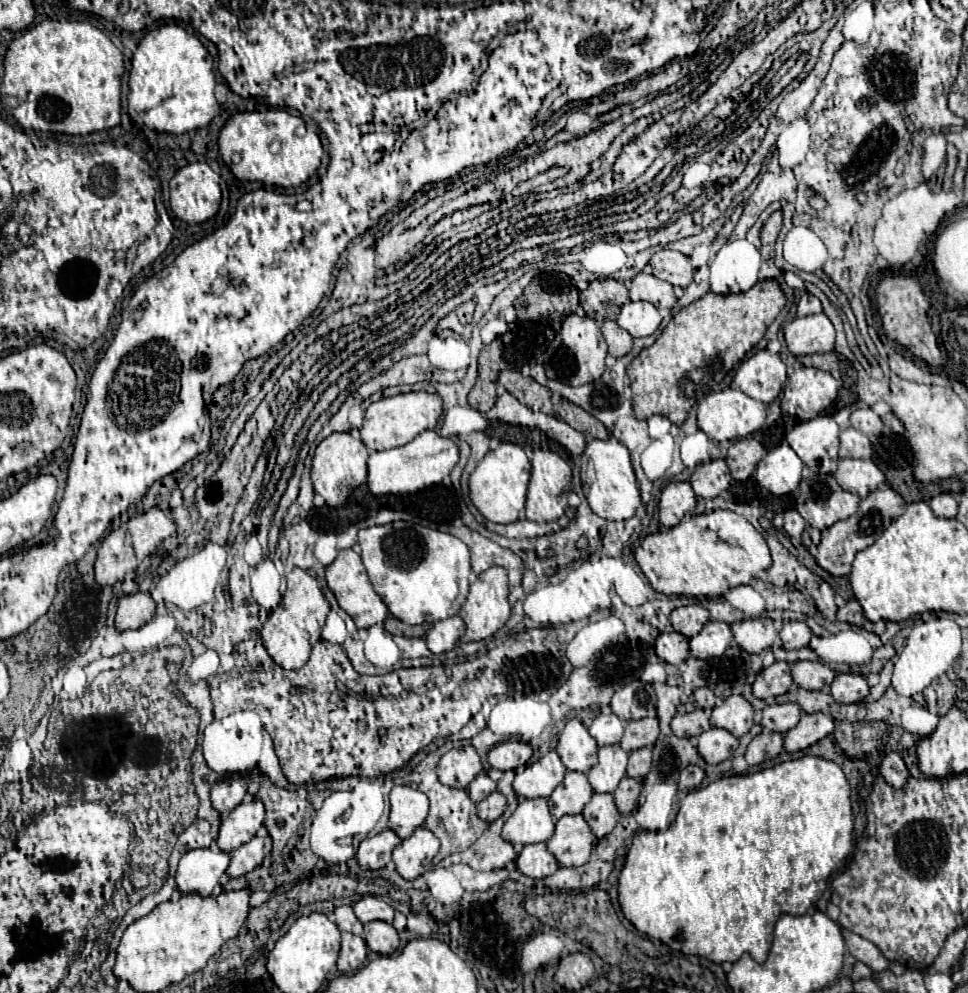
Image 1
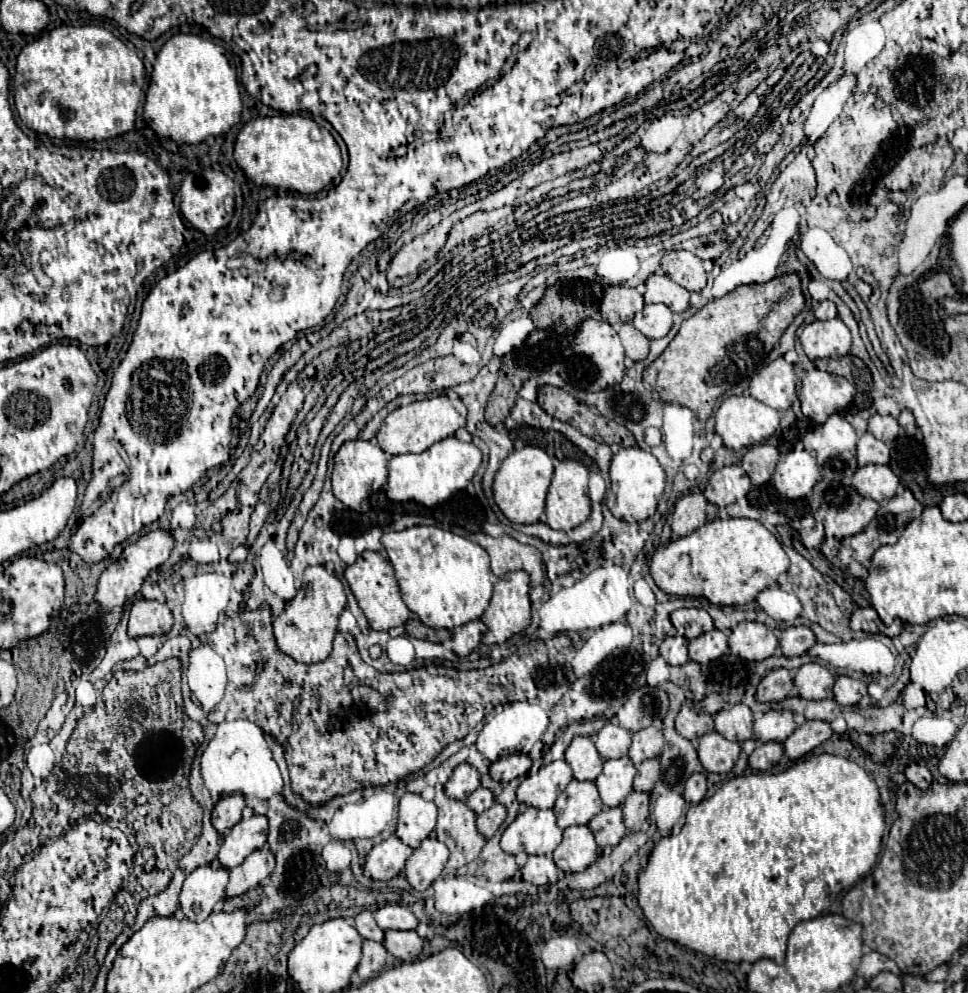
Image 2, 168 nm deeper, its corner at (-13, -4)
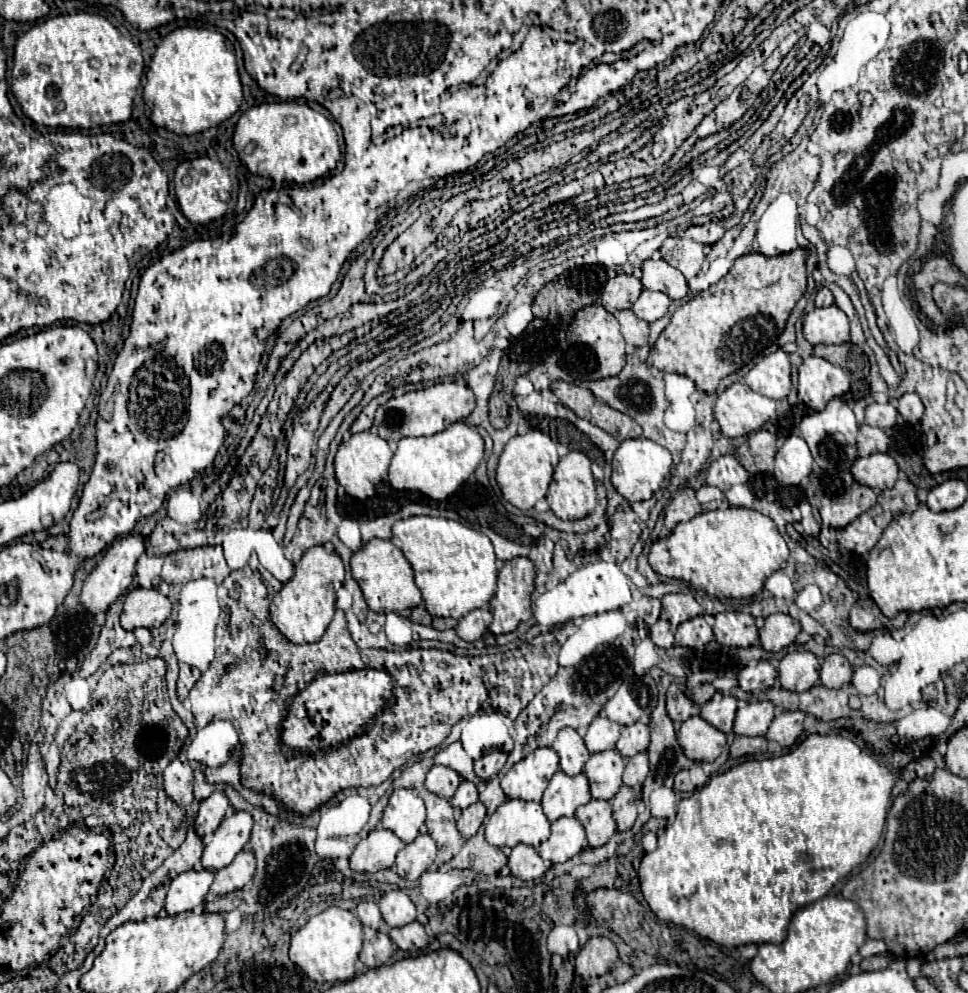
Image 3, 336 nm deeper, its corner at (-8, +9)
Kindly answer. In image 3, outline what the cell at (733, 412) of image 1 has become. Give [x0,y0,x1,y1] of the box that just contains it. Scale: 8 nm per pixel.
[714,382,776,436]

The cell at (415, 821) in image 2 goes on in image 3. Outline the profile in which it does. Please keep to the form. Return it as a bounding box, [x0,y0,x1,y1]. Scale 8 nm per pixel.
[382,788,426,842]

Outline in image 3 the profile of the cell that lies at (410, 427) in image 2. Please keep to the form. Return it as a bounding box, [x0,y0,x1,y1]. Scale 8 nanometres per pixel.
[374,382,474,442]

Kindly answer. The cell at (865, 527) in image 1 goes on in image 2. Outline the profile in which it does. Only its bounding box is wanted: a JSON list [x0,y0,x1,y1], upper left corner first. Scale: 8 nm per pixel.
[837,489,923,579]

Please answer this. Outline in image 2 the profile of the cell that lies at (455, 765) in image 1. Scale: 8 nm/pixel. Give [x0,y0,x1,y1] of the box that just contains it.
[445,765,479,801]

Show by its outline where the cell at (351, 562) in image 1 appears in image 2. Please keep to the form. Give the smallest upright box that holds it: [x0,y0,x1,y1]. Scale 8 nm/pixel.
[345,551,411,631]

